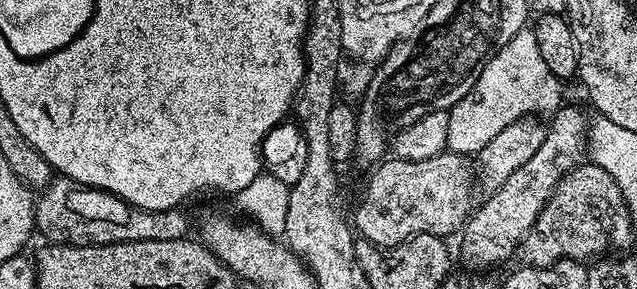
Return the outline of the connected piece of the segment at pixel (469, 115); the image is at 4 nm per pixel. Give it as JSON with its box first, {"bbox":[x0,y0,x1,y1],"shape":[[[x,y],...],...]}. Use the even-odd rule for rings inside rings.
{"bbox":[448,28,563,155],"shape":[[[532,28],[520,29],[511,43],[500,46],[490,56],[473,92],[457,98],[448,110],[448,148],[462,155],[475,155],[487,147],[487,143],[491,143],[491,139],[495,139],[503,127],[520,121],[523,117],[537,115],[540,109],[556,110],[563,101],[561,85],[562,82],[551,73],[547,63],[543,63],[543,55],[539,55],[539,43],[535,43]]]}

